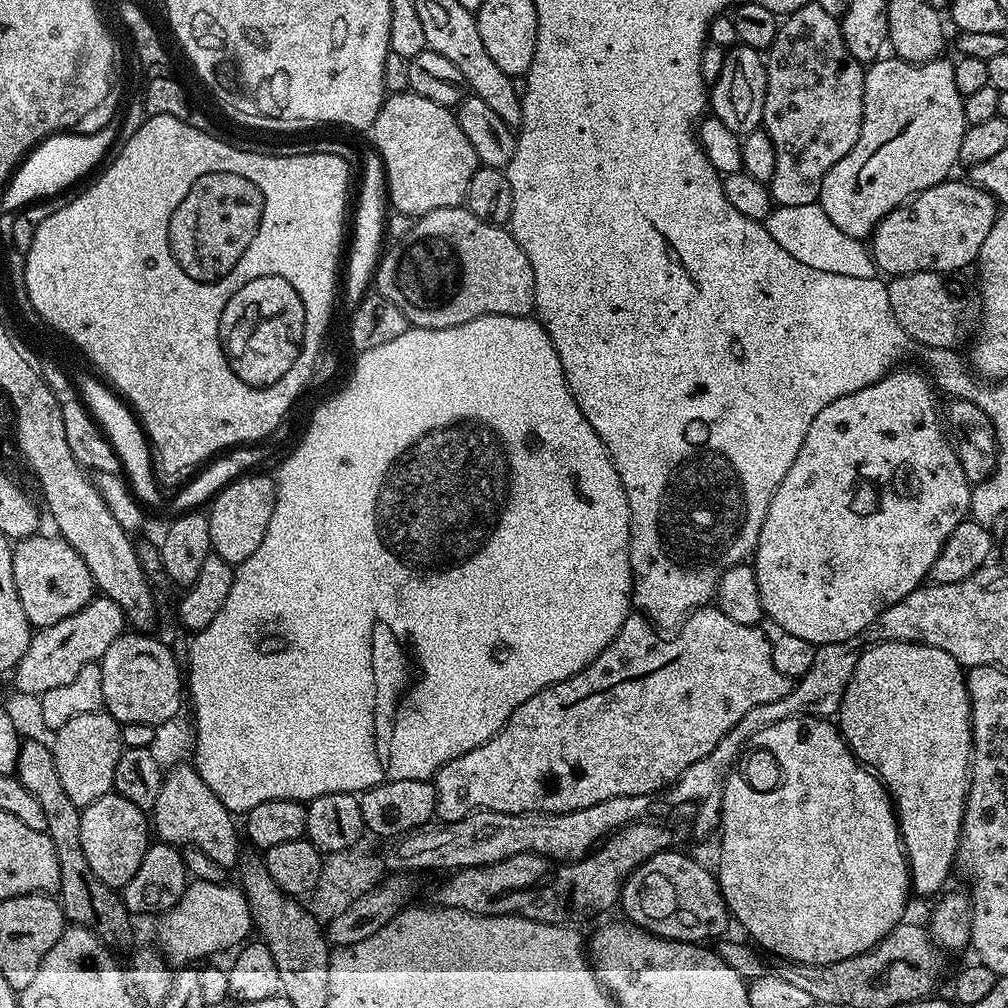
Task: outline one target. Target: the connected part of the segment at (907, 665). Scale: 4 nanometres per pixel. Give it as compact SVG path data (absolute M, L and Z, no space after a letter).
M890 642L874 644L864 649L858 658L858 666L854 666L854 674L844 691L844 701L840 703L838 713L838 727L840 735L844 737L852 753L861 764L867 766L880 777L885 788L888 789L892 803L896 809L896 823L900 825L900 842L904 845L904 856L908 859L908 875L910 888L913 893L920 896L932 896L945 891L944 883L948 875L954 872L956 850L960 845L960 831L964 807L968 797L968 782L972 767L972 703L968 697L968 681L965 669L946 650L938 650L929 644L913 644L906 642Z

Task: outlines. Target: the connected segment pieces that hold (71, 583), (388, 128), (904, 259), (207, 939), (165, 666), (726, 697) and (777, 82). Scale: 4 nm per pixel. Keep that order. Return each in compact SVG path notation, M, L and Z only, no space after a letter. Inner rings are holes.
M44 535L17 540L12 549L14 586L18 590L22 610L26 610L26 618L33 629L62 622L62 618L82 611L94 598L92 575L86 562L82 562L78 550L74 550L74 546L67 544L59 535Z
M410 90L397 92L389 95L378 110L378 118L374 118L370 135L376 143L375 151L379 153L384 164L387 199L395 211L419 218L430 210L458 208L464 204L466 190L470 186L470 178L474 178L478 161L474 154L474 146L466 142L466 134L462 134L453 109L438 106L438 102L430 102L430 98L422 98Z
M949 178L922 190L910 203L901 204L882 218L870 237L870 251L877 269L885 277L916 271L947 274L977 263L982 242L986 242L986 234L990 234L990 226L996 221L998 205L996 199L977 184L956 179Z
M193 879L177 904L163 913L162 919L159 947L165 961L172 966L192 966L197 963L195 960L204 960L215 952L224 952L232 947L235 949L243 945L251 937L248 935L254 932L247 898L232 882L219 884Z
M128 630L124 635L114 638L106 649L106 654L98 661L102 670L102 698L104 708L120 725L151 724L153 726L166 722L181 715L180 695L186 692L186 684L182 679L182 664L176 661L176 656L169 645L164 644L155 635L144 636L143 631Z
M705 606L695 608L691 614L685 618L684 623L675 629L674 634L667 640L667 635L661 634L650 623L647 616L643 614L629 614L626 622L622 622L622 630L608 645L594 662L587 664L582 671L571 676L568 680L563 680L557 684L552 684L544 688L534 698L522 702L514 714L504 723L504 727L496 733L492 739L482 746L446 762L437 770L434 777L436 786L436 816L443 823L453 824L468 816L472 812L523 812L525 814L551 814L553 812L573 812L586 806L594 806L598 802L606 802L610 798L619 796L650 796L660 794L665 791L676 779L686 770L686 766L691 766L693 762L698 762L698 758L706 758L718 742L734 726L734 722L742 719L749 710L754 710L754 706L762 706L766 702L778 702L786 694L790 694L794 687L793 677L782 674L774 667L772 657L772 640L763 632L763 627L754 624L743 624L734 622L734 618L726 618L726 614L718 606Z
M810 2L783 17L782 23L776 29L772 47L767 49L766 67L768 89L762 127L770 134L770 142L774 142L776 162L770 185L772 199L782 207L817 203L824 176L837 162L846 158L854 142L858 142L864 113L865 65L859 64L850 54L850 50L846 50L839 19L826 14L822 6Z

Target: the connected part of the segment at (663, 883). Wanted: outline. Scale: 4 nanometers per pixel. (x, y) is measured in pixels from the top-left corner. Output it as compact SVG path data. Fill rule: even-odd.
M677 850L656 852L644 860L624 881L619 907L636 927L663 940L681 940L683 944L712 942L723 937L730 924L728 904L720 893L719 879L696 860Z

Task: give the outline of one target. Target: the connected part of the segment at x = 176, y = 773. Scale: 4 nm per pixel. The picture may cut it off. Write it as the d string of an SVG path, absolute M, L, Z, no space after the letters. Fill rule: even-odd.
M181 762L165 771L162 790L158 790L158 802L150 809L150 820L155 835L157 832L160 835L157 837L165 844L202 850L202 854L210 854L218 866L229 870L241 863L242 836L237 821L236 824L232 821L235 820L233 813L218 802L218 794L214 794L214 790L202 782L198 770L191 763Z

